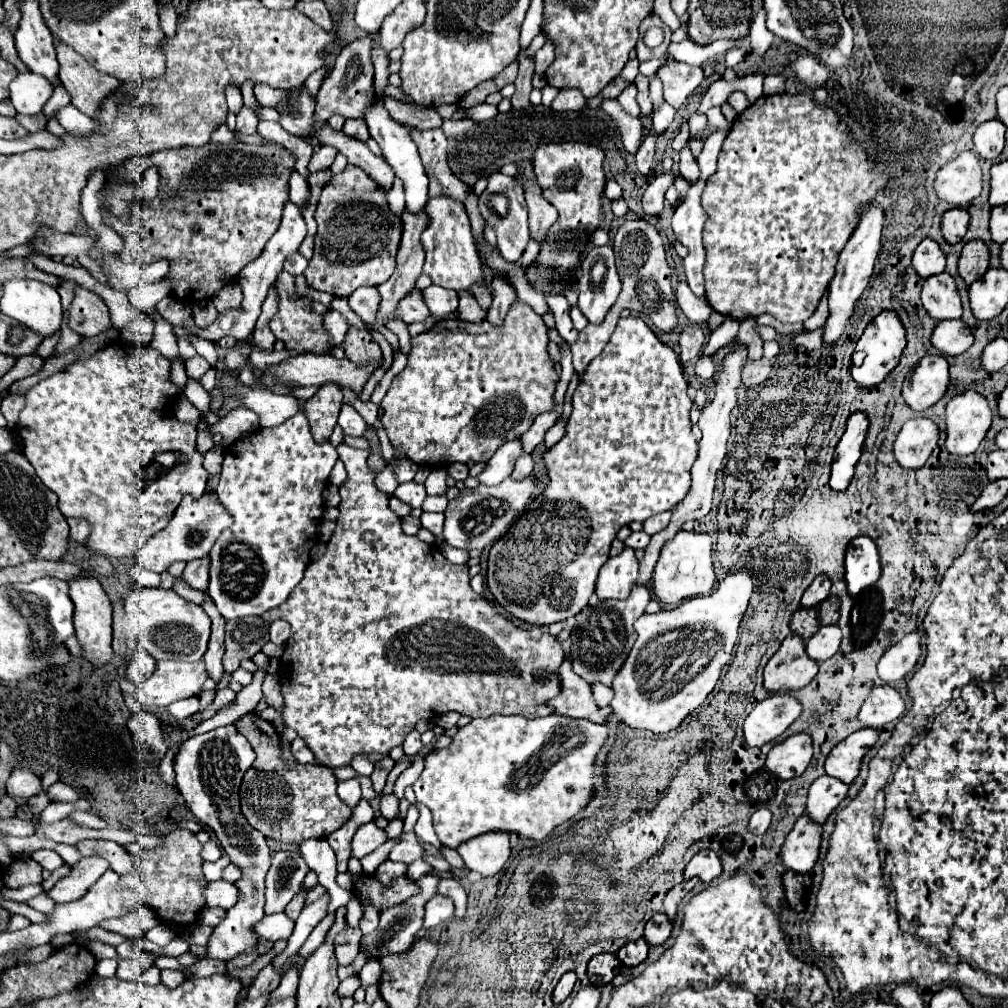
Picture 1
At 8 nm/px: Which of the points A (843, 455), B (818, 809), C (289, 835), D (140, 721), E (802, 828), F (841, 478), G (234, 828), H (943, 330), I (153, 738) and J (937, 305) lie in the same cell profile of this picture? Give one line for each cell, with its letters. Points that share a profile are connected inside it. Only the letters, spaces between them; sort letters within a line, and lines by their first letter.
A F
B
C
D I
E
G
H
J

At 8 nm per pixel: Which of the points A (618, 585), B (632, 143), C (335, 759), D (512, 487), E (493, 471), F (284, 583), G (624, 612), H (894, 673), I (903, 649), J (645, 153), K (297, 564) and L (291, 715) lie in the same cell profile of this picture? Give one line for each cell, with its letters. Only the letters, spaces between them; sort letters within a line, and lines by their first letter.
A
B
C L
D
E
F K
G
H I
J

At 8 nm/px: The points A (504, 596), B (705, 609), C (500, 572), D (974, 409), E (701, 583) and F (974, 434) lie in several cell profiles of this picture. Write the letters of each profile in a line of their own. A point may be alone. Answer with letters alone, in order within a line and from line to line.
A C
B
D F
E

